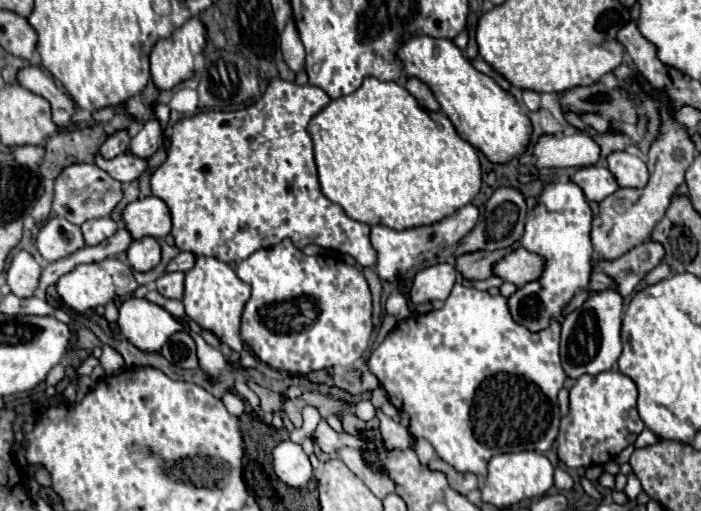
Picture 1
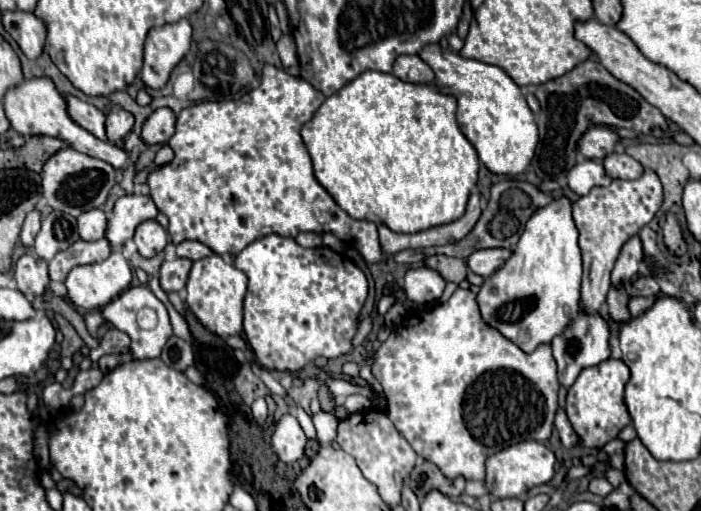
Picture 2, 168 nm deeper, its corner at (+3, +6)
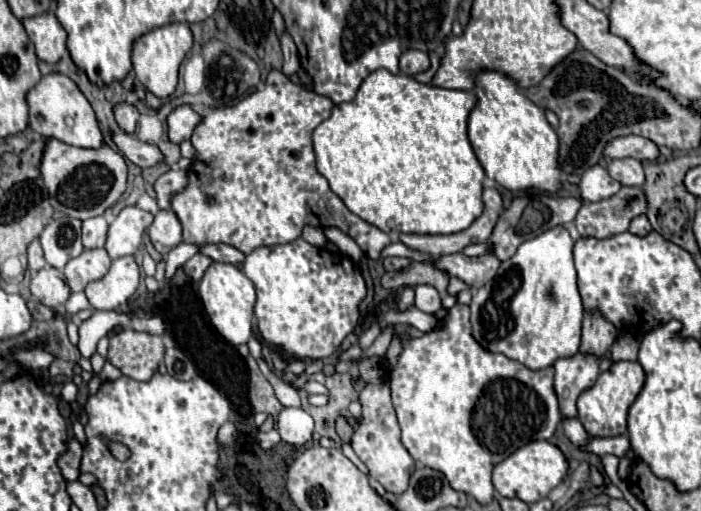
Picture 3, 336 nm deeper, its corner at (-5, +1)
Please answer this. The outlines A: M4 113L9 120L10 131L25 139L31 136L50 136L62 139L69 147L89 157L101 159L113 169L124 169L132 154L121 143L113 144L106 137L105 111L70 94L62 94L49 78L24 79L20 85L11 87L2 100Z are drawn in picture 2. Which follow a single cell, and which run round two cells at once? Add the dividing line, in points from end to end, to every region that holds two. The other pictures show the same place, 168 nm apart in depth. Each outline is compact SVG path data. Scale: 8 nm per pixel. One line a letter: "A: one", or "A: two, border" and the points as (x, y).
A: two, border (62, 94), (68, 116), (94, 136), (106, 140)

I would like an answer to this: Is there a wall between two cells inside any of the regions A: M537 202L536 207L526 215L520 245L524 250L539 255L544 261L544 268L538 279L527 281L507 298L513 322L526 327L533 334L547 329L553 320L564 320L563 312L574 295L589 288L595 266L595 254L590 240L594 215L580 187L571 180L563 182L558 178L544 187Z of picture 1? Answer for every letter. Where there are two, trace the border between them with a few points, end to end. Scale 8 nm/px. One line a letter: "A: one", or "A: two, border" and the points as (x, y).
A: one

